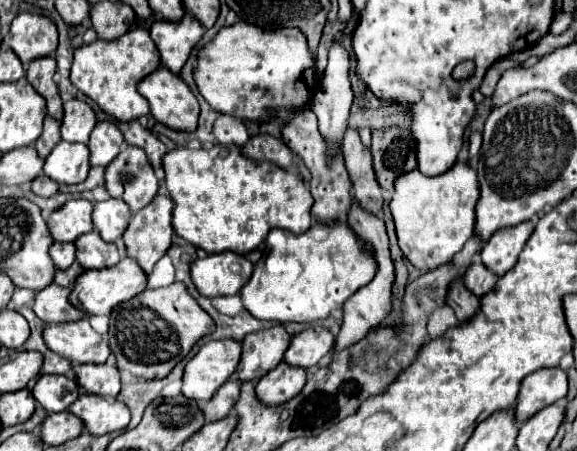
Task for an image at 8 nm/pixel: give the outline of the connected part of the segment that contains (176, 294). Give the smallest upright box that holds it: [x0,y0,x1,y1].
[109,283,213,379]

